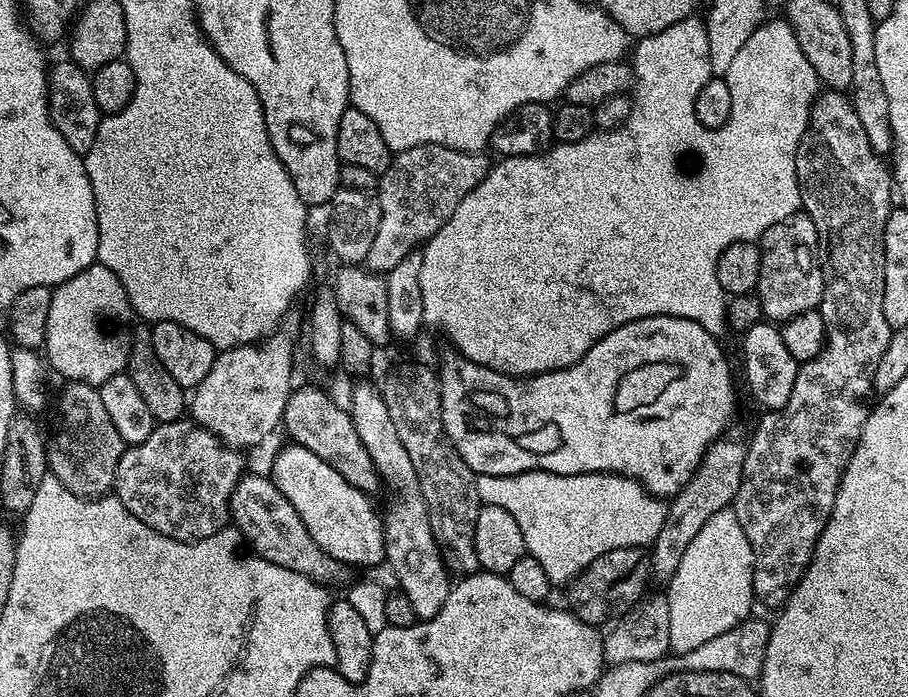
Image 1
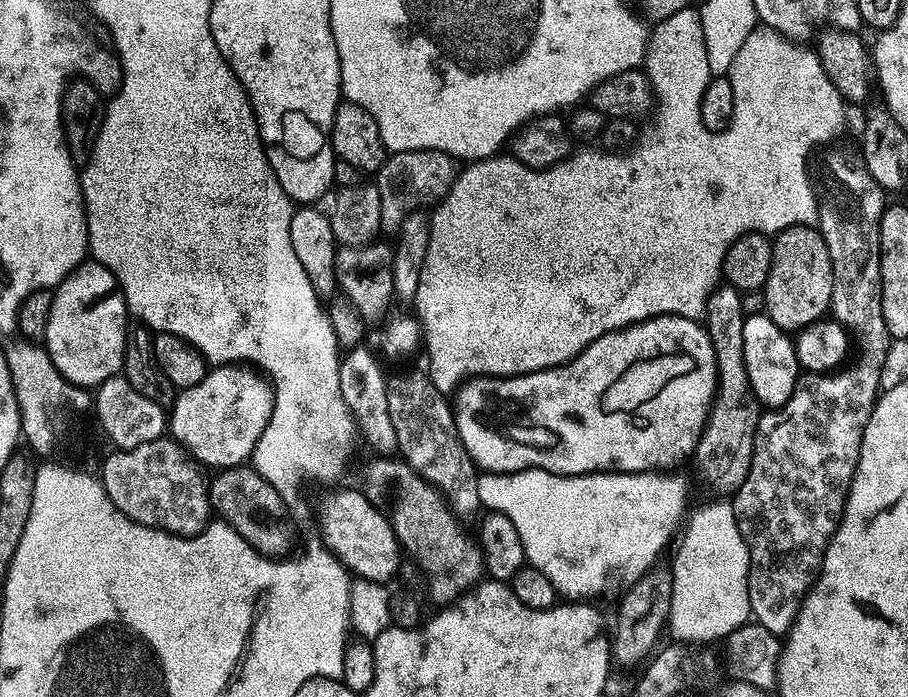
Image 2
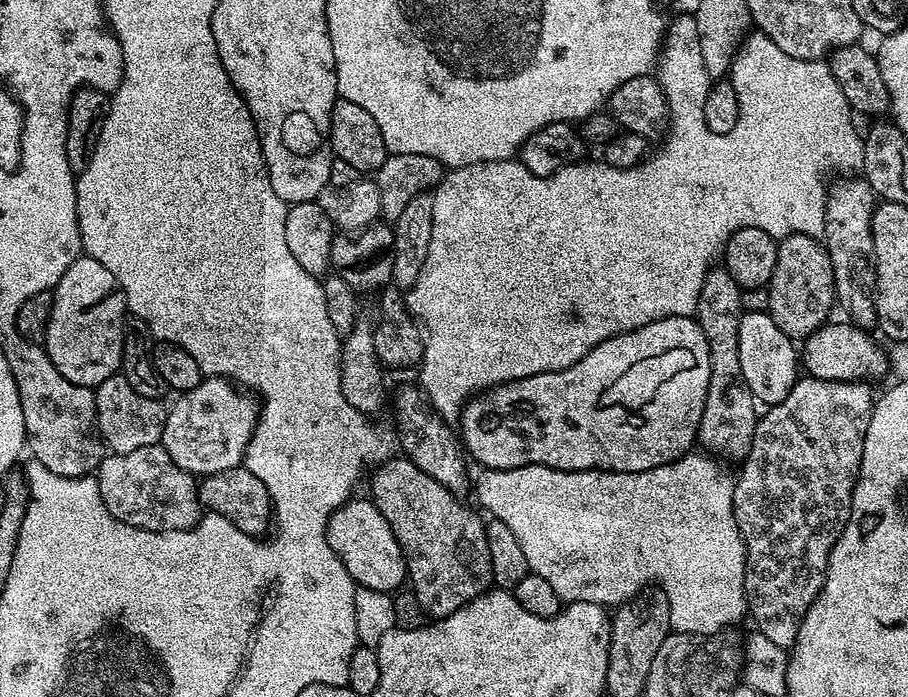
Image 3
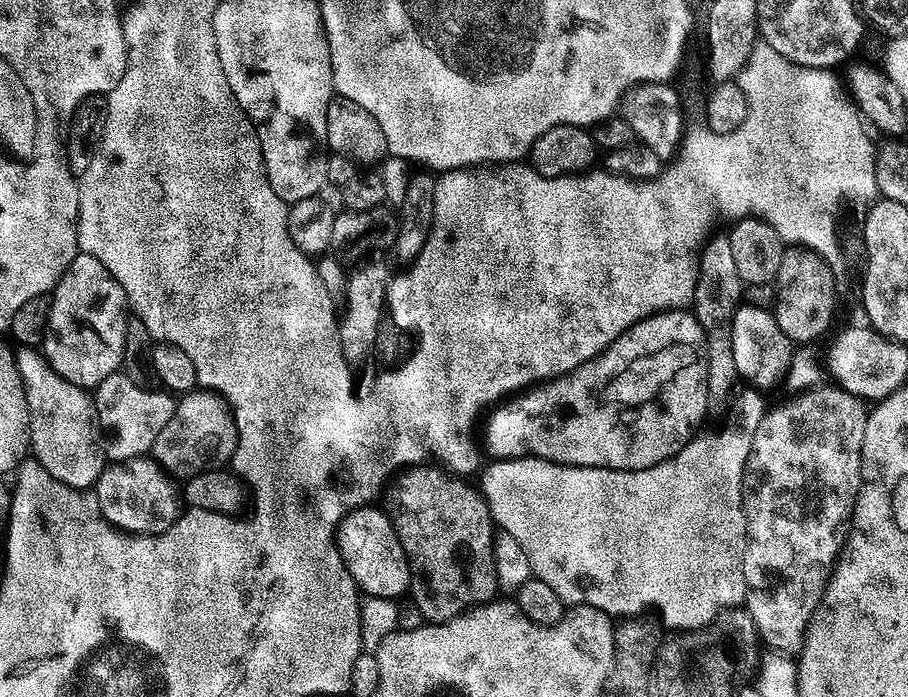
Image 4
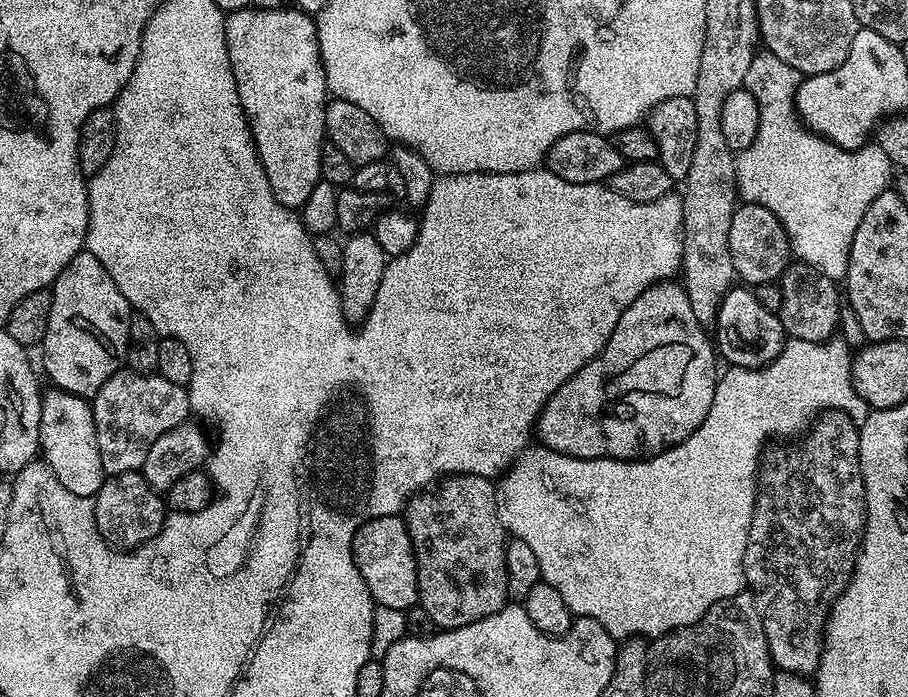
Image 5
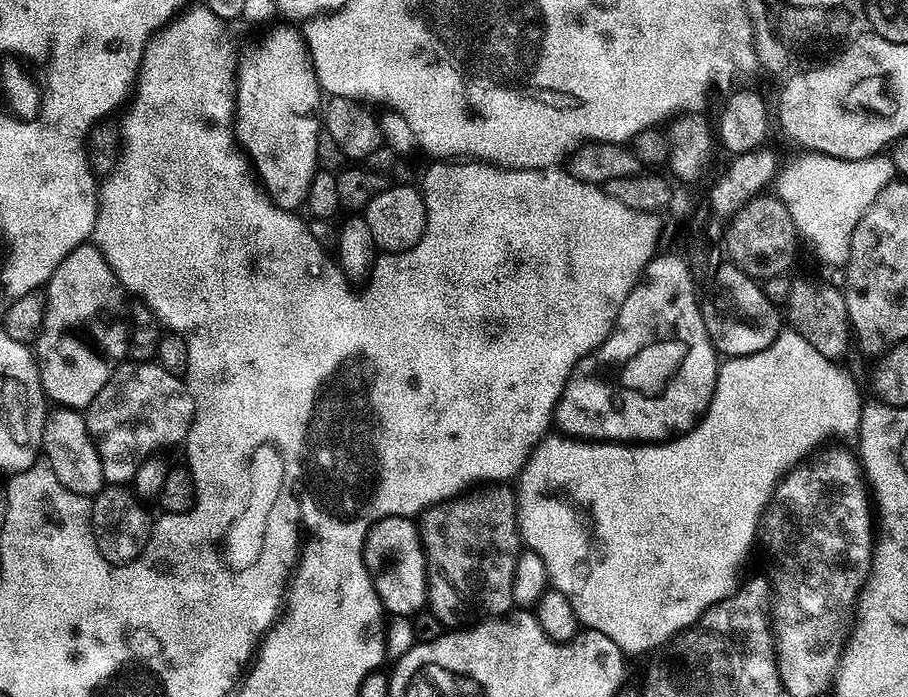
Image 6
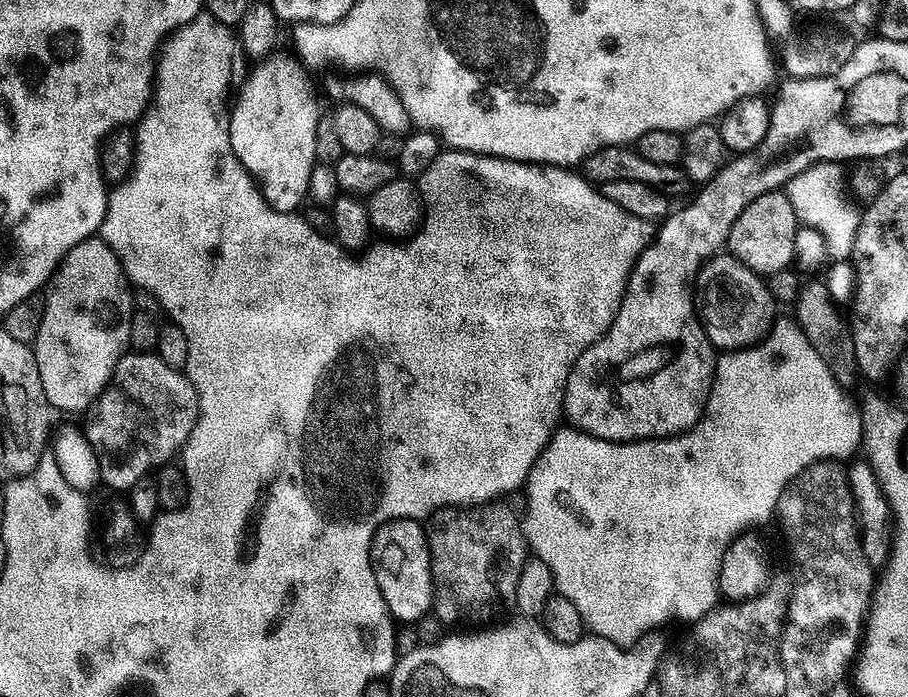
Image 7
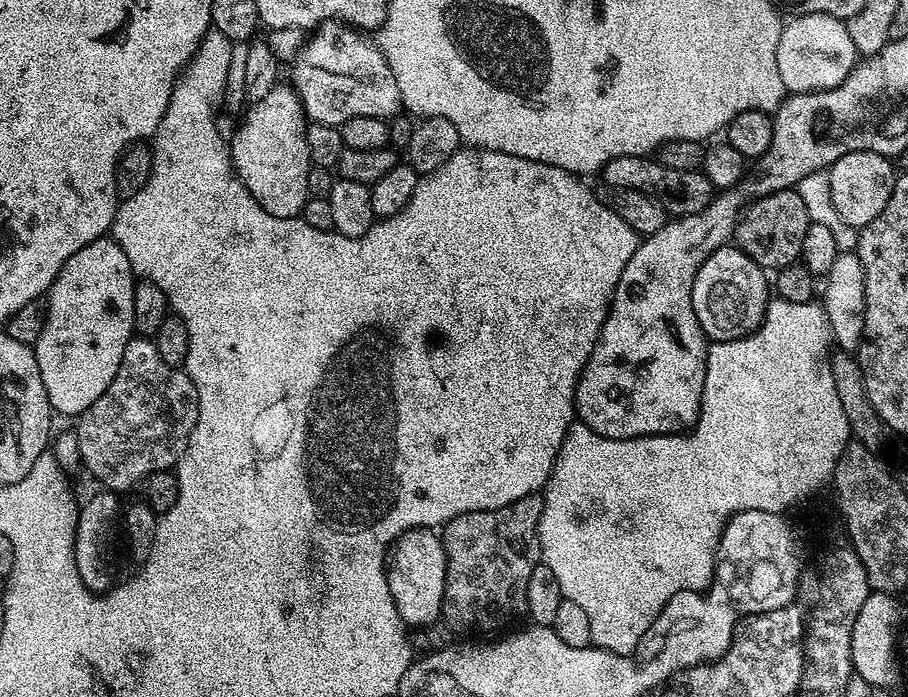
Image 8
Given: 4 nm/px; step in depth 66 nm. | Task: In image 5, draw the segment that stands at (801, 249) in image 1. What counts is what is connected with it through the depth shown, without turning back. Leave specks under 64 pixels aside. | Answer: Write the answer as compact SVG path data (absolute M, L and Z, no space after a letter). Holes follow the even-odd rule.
M792 262L789 263L778 283L782 290L782 306L778 313L780 325L783 326L789 337L814 342L815 344L823 344L837 335L836 327L840 324L840 304L842 308L842 292L841 289L840 292L836 289L839 288L837 281L826 278L826 274L822 274L816 268L811 268L806 263Z

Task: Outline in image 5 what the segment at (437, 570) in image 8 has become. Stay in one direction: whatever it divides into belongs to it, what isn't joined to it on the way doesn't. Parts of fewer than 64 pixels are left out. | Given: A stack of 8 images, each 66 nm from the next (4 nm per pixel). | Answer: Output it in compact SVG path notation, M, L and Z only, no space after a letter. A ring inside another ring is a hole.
M399 515L366 521L356 532L352 553L373 600L381 609L393 608L400 614L417 603L416 555L410 542L408 525Z

